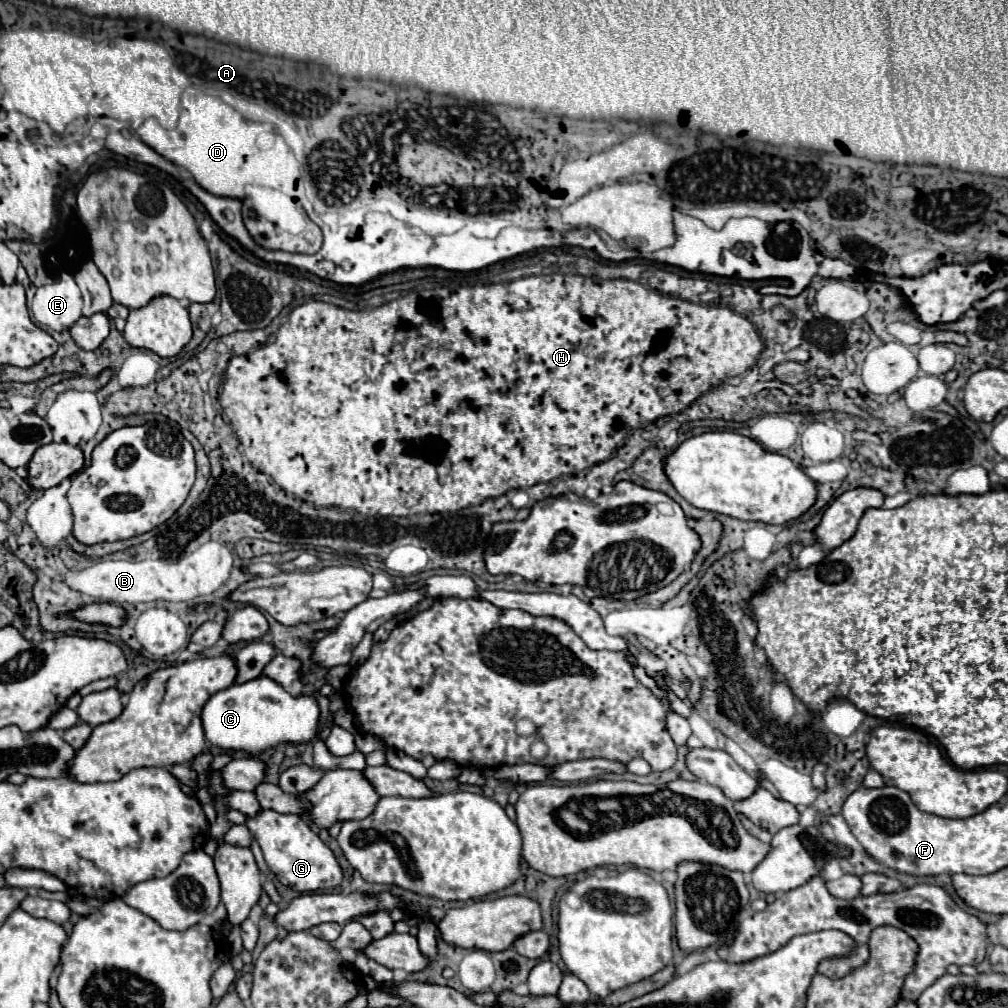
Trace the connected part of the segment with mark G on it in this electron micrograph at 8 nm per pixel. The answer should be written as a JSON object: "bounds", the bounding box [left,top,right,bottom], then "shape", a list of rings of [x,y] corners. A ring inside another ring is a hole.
{"bounds":[246,811,342,893],"shape":[[[260,811],[254,819],[248,817],[246,827],[256,837],[258,845],[262,847],[264,859],[276,879],[290,887],[296,893],[310,893],[310,891],[332,891],[336,889],[342,879],[342,867],[338,865],[330,847],[302,821],[298,815],[280,815],[276,811]]]}

